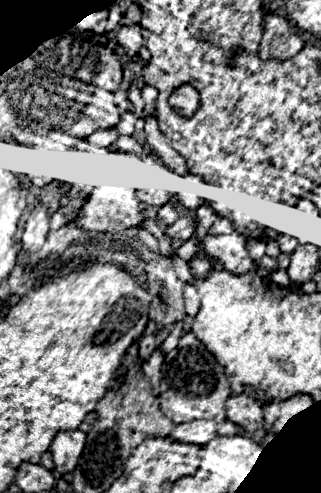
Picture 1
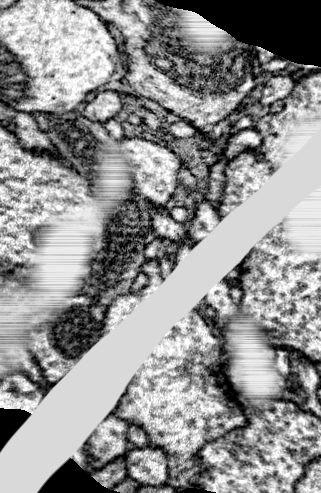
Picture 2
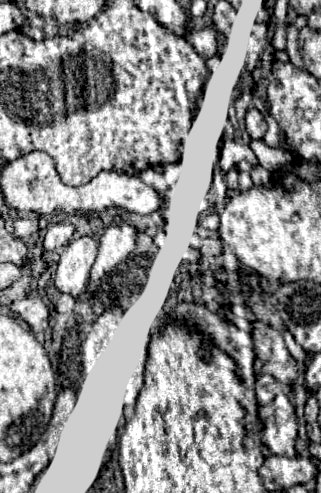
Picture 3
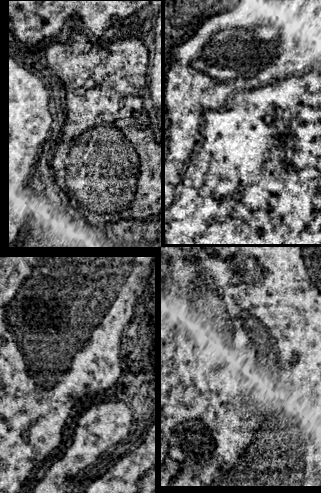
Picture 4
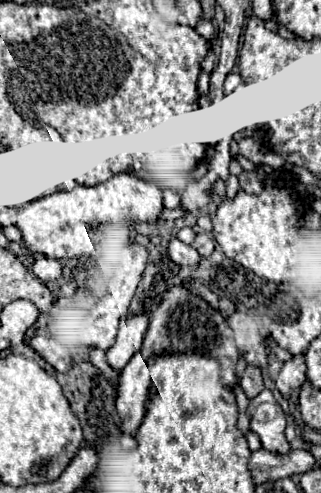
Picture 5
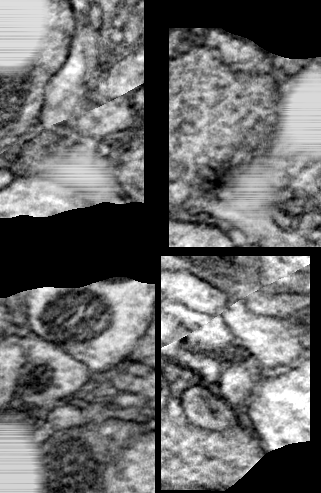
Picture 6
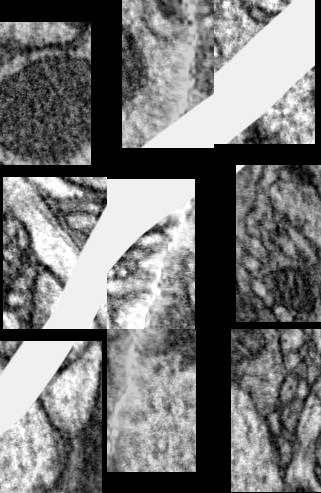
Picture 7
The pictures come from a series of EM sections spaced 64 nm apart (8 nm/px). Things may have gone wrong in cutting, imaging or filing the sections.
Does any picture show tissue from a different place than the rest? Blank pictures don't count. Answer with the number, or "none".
4

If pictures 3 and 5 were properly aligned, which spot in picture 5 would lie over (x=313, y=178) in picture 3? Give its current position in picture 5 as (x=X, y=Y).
(x=296, y=174)

